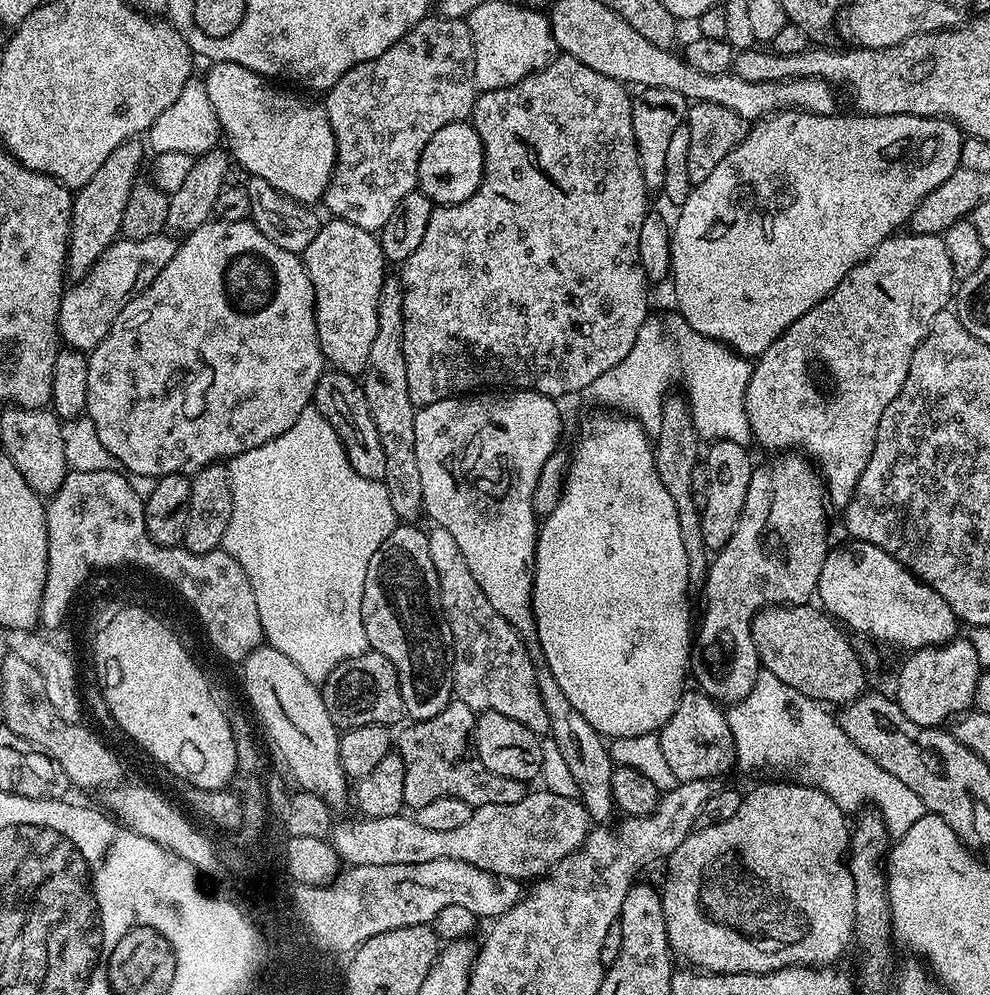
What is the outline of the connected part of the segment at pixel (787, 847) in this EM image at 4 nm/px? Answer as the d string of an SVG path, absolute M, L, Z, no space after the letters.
M795 782L796 784L760 784L753 792L745 791L743 793L744 801L742 806L738 806L738 814L734 814L734 818L730 820L721 820L719 822L709 823L708 828L703 826L697 827L687 838L686 842L682 842L682 846L678 846L678 850L674 850L674 854L668 857L666 867L668 873L664 876L664 888L662 887L662 895L664 898L664 913L666 914L666 926L668 927L668 943L671 944L673 953L677 957L685 956L689 965L695 966L697 969L703 970L708 974L723 974L725 972L777 972L780 968L794 968L797 966L832 966L837 962L836 959L847 950L848 944L853 943L854 933L856 931L856 915L854 914L854 878L848 869L847 854L848 841L850 839L850 820L844 817L844 812L839 803L829 798L822 790L818 790L815 786L809 786L803 782Z

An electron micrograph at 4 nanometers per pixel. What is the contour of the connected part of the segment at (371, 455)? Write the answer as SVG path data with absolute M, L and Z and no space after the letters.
M325 370L318 378L318 386L312 395L312 404L320 411L322 418L326 418L330 426L334 426L338 438L344 444L350 466L354 466L354 470L358 470L362 478L383 480L386 474L386 454L382 454L382 438L378 438L378 426L374 426L374 418L370 418L370 406L366 402L361 381L357 377L347 376L345 372Z

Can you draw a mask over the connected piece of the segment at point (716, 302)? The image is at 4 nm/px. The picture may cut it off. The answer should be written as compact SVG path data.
M779 110L758 119L749 127L748 133L744 135L744 140L738 146L734 146L734 150L730 150L730 154L726 154L726 158L722 158L722 162L718 162L718 166L711 172L710 178L706 182L695 185L691 194L686 198L684 204L679 205L676 216L676 225L673 223L670 228L670 239L672 241L672 270L670 273L670 284L676 287L676 304L680 307L679 315L689 324L694 331L703 336L709 336L711 340L718 340L728 345L733 352L739 352L742 356L749 358L758 358L766 349L772 345L796 321L802 318L802 314L806 314L818 302L825 300L837 286L842 282L842 278L846 278L846 274L850 274L850 270L854 270L856 264L861 264L865 258L889 236L899 233L900 228L909 223L916 209L916 204L922 202L922 198L926 198L926 194L930 194L930 190L934 190L938 186L942 186L942 182L946 182L946 178L950 178L950 174L954 174L954 170L960 161L962 154L962 146L965 137L962 135L957 124L953 124L951 120L946 120L938 116L866 116L863 114L851 114L852 116L840 116L840 114L820 116L818 113L806 112L803 110Z

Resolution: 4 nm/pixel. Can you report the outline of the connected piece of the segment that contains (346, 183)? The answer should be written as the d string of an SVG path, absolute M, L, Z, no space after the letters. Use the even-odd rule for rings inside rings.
M432 14L409 28L404 36L398 42L394 42L388 50L378 54L373 60L366 60L350 70L346 70L346 74L342 74L342 78L338 78L338 82L334 82L334 86L328 89L322 100L322 106L330 118L330 126L334 130L334 138L336 139L336 165L332 171L328 189L324 191L322 204L325 204L332 211L331 215L335 219L354 222L354 226L362 226L362 230L373 234L379 233L380 228L386 226L390 214L398 207L398 202L402 202L402 198L406 198L406 194L417 191L418 158L422 158L422 150L426 150L426 142L430 142L430 138L434 138L434 134L438 134L438 130L442 130L442 126L446 126L455 120L467 121L471 117L472 107L475 106L478 95L476 79L474 78L475 65L474 42L468 29L467 19Z

